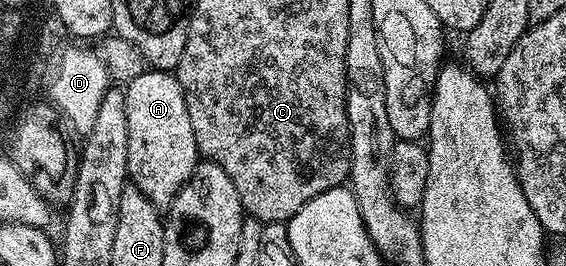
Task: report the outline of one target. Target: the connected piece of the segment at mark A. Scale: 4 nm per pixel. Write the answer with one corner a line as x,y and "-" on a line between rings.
146,70
123,88
127,106
127,170
132,187
138,188
159,210
168,209
179,190
191,178
199,163
195,130
187,118
187,102
176,75
169,70

